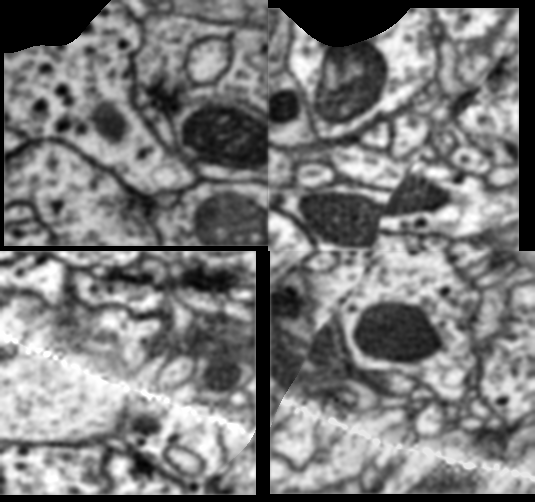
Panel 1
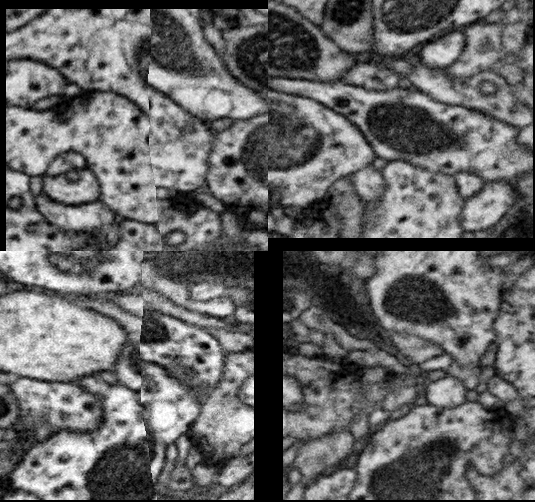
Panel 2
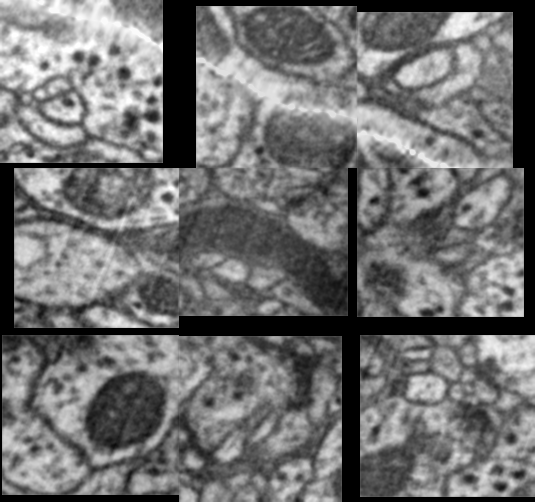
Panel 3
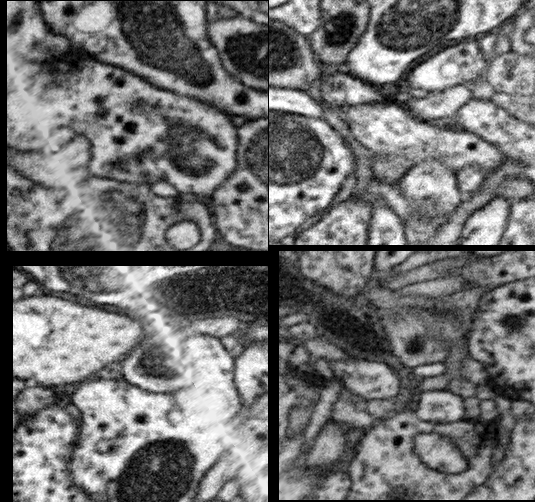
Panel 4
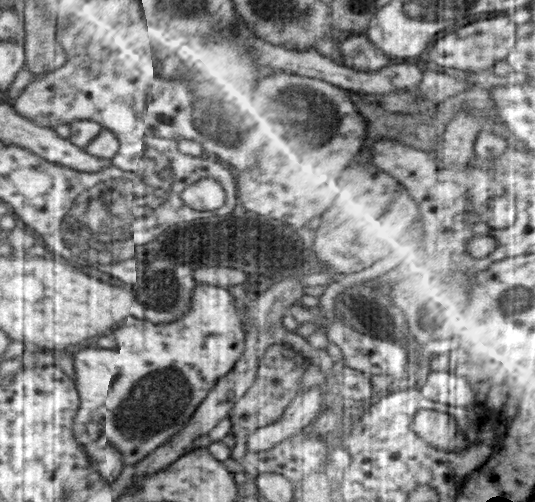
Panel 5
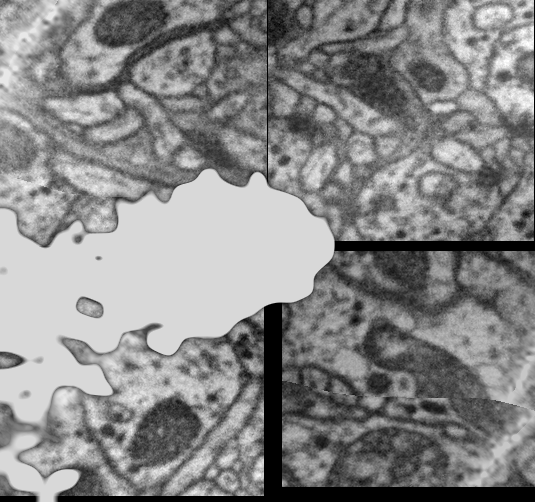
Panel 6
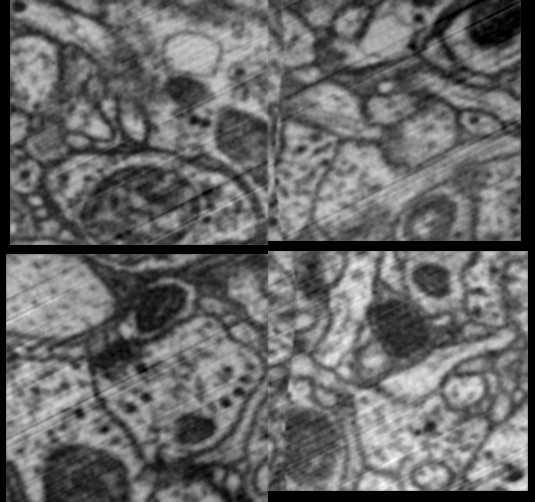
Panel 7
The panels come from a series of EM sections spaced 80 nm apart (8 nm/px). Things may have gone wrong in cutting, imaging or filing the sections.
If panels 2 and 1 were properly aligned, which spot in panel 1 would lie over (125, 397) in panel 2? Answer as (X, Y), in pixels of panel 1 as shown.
(117, 457)

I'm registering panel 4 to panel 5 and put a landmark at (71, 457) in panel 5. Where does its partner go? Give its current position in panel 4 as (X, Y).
(79, 489)

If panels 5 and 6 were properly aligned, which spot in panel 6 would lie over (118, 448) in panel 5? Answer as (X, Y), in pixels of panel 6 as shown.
(127, 485)

